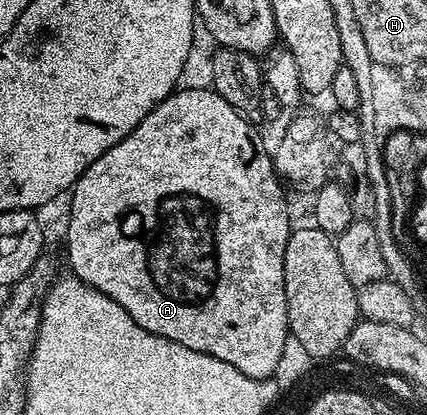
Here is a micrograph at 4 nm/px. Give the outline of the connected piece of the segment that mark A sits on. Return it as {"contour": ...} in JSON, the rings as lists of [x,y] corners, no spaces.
{"contour":[[[187,88],[176,90],[168,99],[161,101],[161,105],[157,105],[149,113],[149,117],[145,117],[145,121],[141,121],[141,125],[137,125],[137,129],[133,129],[133,133],[129,133],[129,137],[125,137],[121,141],[117,141],[117,145],[113,145],[113,149],[109,149],[105,153],[101,153],[101,157],[97,157],[97,161],[93,161],[93,165],[89,165],[89,169],[85,169],[85,173],[81,173],[81,177],[71,188],[69,198],[71,198],[71,212],[67,215],[67,263],[70,274],[76,279],[85,281],[93,289],[97,289],[101,293],[105,293],[105,297],[109,297],[113,301],[117,301],[117,305],[121,305],[125,309],[125,313],[129,313],[129,317],[133,317],[133,321],[137,321],[137,325],[141,325],[141,329],[149,329],[149,333],[157,333],[157,337],[165,337],[169,341],[177,341],[177,345],[185,345],[185,349],[197,349],[197,353],[205,353],[209,357],[217,357],[217,361],[225,361],[228,365],[233,365],[233,369],[238,369],[240,373],[245,373],[245,377],[253,377],[254,379],[268,379],[274,373],[277,363],[281,361],[282,353],[285,352],[286,341],[289,338],[287,330],[287,302],[285,301],[285,245],[289,241],[293,230],[293,222],[287,216],[287,199],[283,196],[284,184],[281,182],[279,175],[276,174],[274,165],[272,165],[269,157],[262,147],[260,132],[256,130],[248,119],[241,117],[233,109],[233,105],[229,105],[229,101],[225,101],[225,97],[221,97],[212,88]]]}

